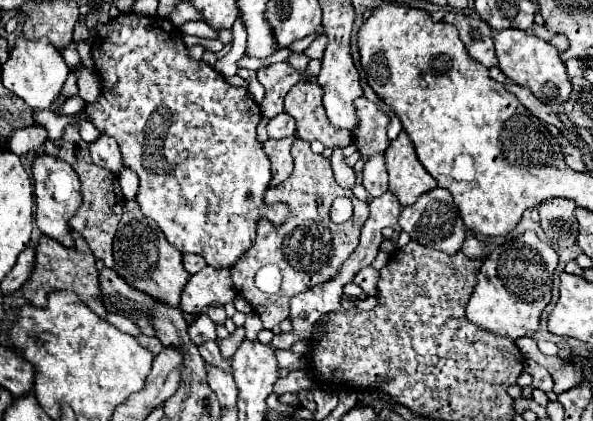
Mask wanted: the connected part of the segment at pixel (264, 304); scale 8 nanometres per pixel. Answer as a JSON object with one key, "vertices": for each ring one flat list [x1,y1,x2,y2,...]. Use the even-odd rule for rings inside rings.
{"vertices":[[295,139,293,147,291,147,291,155,293,155,293,163,295,163,291,177,277,187,269,187,265,193,267,205,271,205,271,203,289,205,289,217,285,219,285,225,273,225,271,221,259,221,255,245,231,269,231,279,233,279,237,293,241,293,253,305,253,311,261,317,265,329,273,329,275,325,279,325,281,321,287,319,289,301,293,295,303,293,303,291,311,289,313,285,329,281,331,277,337,275,341,263,359,245,359,231,363,227,363,221,369,215,369,205,355,199,351,189,341,189,335,183,333,171,331,171,331,161,325,159,323,155,315,155,309,147,309,141],[335,197,351,197,351,201,353,201,353,215,349,221,345,221,341,225,335,225,329,219,329,209,331,209,331,203],[267,263,279,265,279,269,283,273,283,285,275,295,261,293,253,283,255,273]]}

